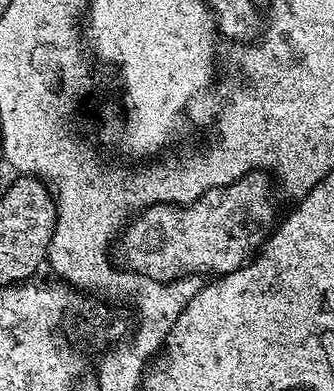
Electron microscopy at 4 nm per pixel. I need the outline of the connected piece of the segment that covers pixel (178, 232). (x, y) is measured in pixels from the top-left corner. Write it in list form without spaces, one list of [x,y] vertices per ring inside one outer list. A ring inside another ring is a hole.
[[[255,171],[222,189],[203,193],[188,205],[163,203],[141,210],[121,234],[125,268],[160,281],[176,280],[186,274],[221,275],[236,271],[261,249],[276,228],[276,189],[270,181],[267,174]]]

